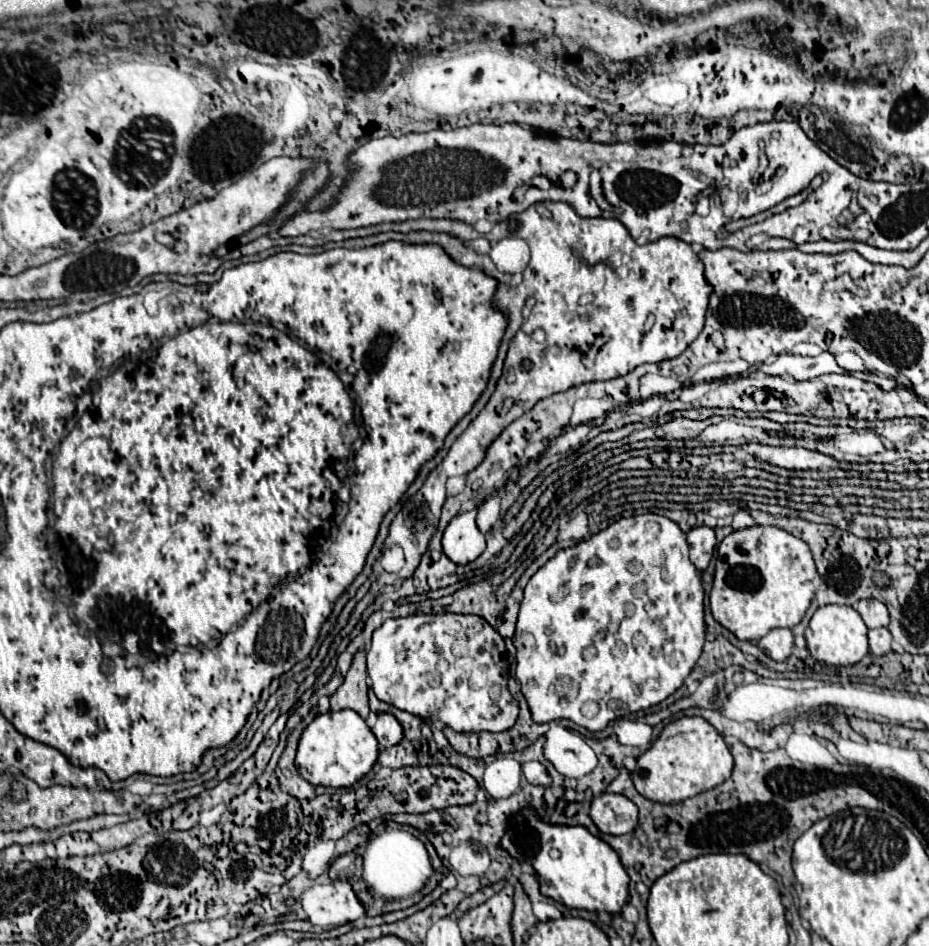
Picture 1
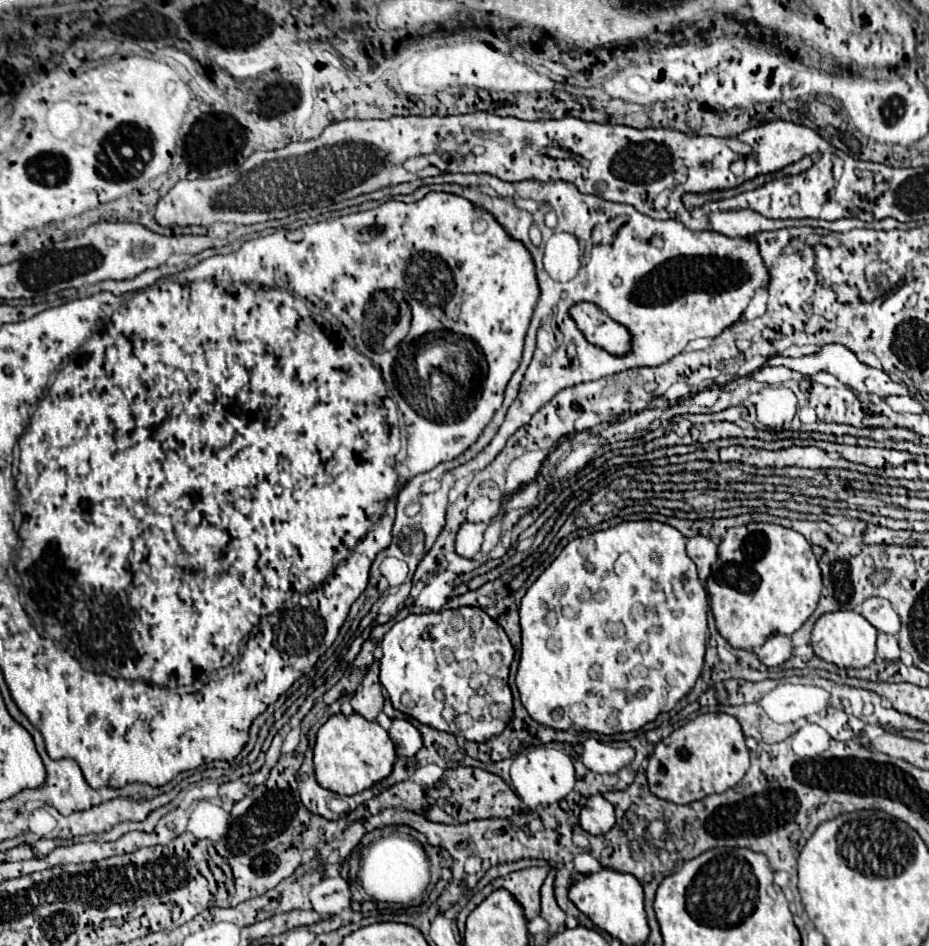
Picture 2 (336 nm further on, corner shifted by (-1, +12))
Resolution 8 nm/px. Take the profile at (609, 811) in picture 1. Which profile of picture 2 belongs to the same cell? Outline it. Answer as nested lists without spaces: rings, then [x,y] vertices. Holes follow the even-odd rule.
[[[601,795],[589,797],[581,809],[579,825],[591,835],[605,835],[615,825],[615,809]]]

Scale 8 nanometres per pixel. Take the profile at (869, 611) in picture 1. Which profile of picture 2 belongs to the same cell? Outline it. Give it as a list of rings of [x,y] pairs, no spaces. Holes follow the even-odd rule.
[[[867,599],[861,605],[861,615],[881,633],[887,633],[887,635],[899,633],[899,627],[901,627],[899,615],[891,607],[891,603],[887,603],[887,599]]]

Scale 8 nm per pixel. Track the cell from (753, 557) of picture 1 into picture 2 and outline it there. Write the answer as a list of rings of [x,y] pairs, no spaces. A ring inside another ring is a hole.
[[[747,523],[733,527],[721,541],[719,559],[707,579],[707,593],[711,599],[711,613],[715,617],[717,631],[735,649],[761,647],[771,635],[793,635],[815,611],[821,597],[821,571],[811,545],[803,535],[793,529],[785,529],[771,523]]]

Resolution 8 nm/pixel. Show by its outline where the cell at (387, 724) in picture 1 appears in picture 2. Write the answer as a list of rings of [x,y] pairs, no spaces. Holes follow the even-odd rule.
[[[393,719],[389,737],[397,749],[397,755],[403,755],[403,757],[413,757],[423,747],[421,733],[407,719]]]

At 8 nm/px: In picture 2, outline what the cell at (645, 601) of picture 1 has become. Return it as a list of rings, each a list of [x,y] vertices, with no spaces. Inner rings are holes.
[[[625,521],[617,527],[591,533],[587,537],[573,539],[569,545],[563,547],[561,555],[539,575],[539,579],[527,589],[521,601],[521,631],[523,631],[523,649],[521,661],[517,669],[517,689],[521,695],[521,703],[527,713],[541,725],[553,727],[557,731],[593,731],[601,735],[615,735],[627,731],[639,731],[645,723],[657,719],[659,713],[671,711],[695,685],[703,671],[705,659],[705,645],[707,645],[707,591],[703,589],[695,563],[685,553],[687,539],[671,525],[659,521]]]

